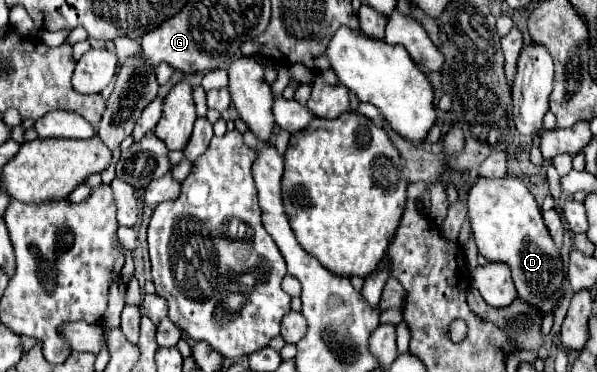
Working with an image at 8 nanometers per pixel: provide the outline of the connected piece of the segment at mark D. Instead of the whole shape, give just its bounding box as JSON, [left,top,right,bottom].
[464,178,568,314]

